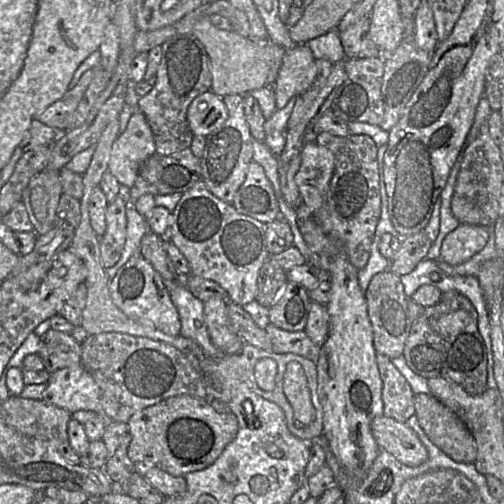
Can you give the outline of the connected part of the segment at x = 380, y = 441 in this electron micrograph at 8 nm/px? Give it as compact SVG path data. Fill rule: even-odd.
M378 416L373 419L371 430L381 451L388 452L401 463L417 467L427 461L427 448L406 423Z

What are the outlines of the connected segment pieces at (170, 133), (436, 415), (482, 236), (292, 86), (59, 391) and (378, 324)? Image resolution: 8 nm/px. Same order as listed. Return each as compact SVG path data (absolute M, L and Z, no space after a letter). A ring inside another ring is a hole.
M191 32L167 39L160 45L160 50L155 83L147 94L138 99L136 107L151 127L156 153L171 154L188 148L193 141L187 110L196 97L210 90L210 60L203 44Z
M429 393L415 395L415 417L428 439L453 460L472 463L477 457L476 441L463 421L447 406Z
M460 224L443 239L439 259L452 266L460 265L481 251L491 234L490 227Z
M297 44L285 49L285 62L273 89L276 93L276 108L281 109L287 97L297 97L308 91L320 74L320 62L308 44Z
M82 364L50 373L42 401L68 411L93 411L101 414L101 391Z
M390 270L372 277L364 291L369 320L374 334L374 347L379 354L389 359L401 357L406 339L416 318L421 315L423 306L416 304L404 291L401 275Z

